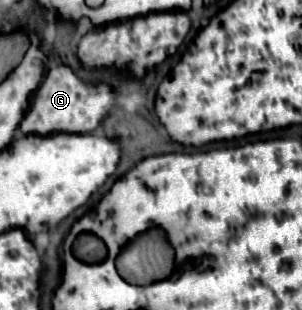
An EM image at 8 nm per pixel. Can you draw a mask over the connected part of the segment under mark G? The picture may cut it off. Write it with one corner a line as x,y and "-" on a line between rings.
55,66
45,76
39,88
33,92
33,102
29,112
23,116
19,130
23,134
39,134
39,136
51,136
51,134
89,134
91,130
97,130
101,120
105,118
107,110
113,104
113,90
107,84
99,86
87,86
83,84
67,66

